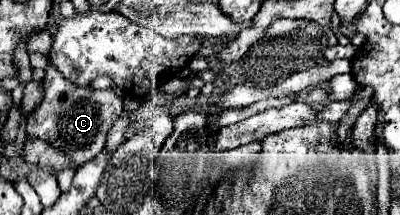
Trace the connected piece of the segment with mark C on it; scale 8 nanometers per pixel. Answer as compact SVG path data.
M52 64L46 66L46 76L42 84L44 100L36 108L36 112L27 116L26 134L50 142L56 150L60 150L78 164L96 158L96 154L100 154L104 148L108 130L122 114L122 98L118 98L112 90L92 90L74 86L66 82L58 74L58 70L54 70Z

